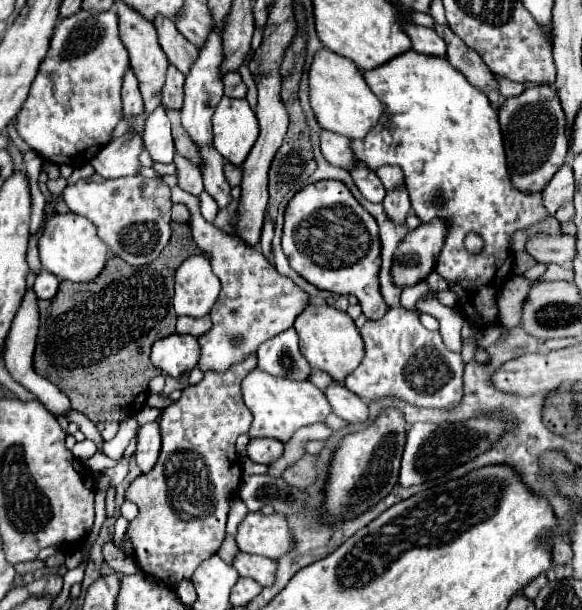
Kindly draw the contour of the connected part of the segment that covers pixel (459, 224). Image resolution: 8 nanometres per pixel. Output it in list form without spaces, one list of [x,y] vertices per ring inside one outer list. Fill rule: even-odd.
[[[411,50],[383,64],[383,68],[375,68],[375,72],[363,72],[363,76],[375,96],[387,106],[387,110],[375,130],[367,134],[367,138],[351,140],[351,148],[355,148],[359,160],[365,162],[371,170],[377,170],[381,164],[401,166],[407,180],[411,208],[419,220],[431,222],[439,218],[447,224],[447,236],[437,258],[435,272],[441,274],[449,284],[449,290],[455,292],[457,306],[473,326],[483,328],[499,324],[497,290],[511,276],[515,260],[511,252],[511,236],[517,230],[541,224],[549,216],[543,206],[541,192],[529,194],[513,186],[495,110],[491,108],[487,96],[471,86],[459,70],[447,64],[447,60],[431,60],[431,56],[419,56]],[[469,232],[477,232],[485,240],[485,248],[477,256],[463,248],[463,236]]]

